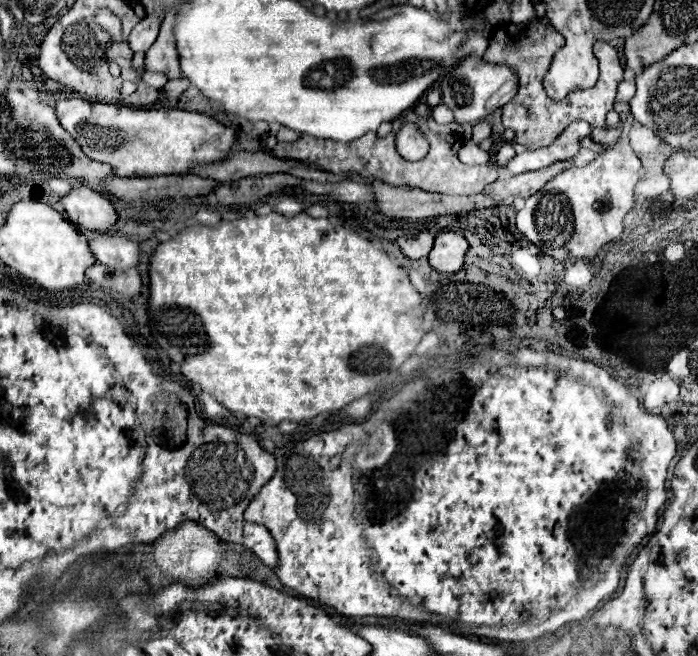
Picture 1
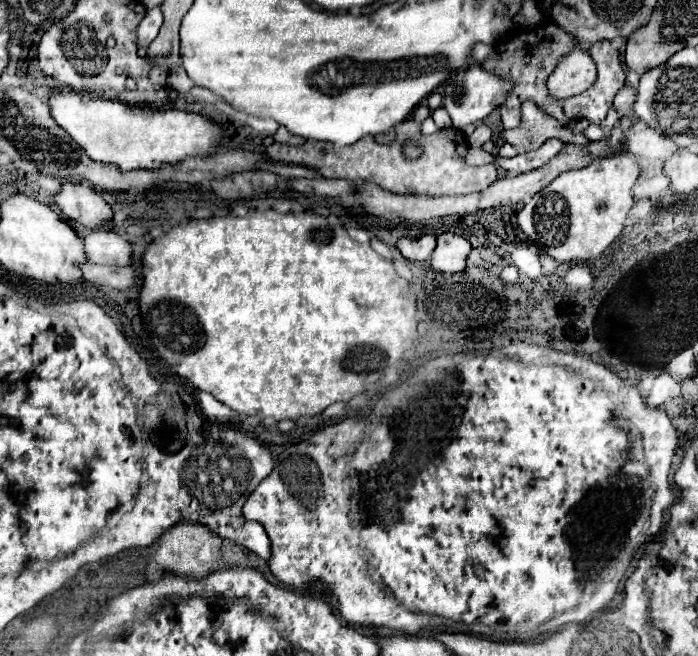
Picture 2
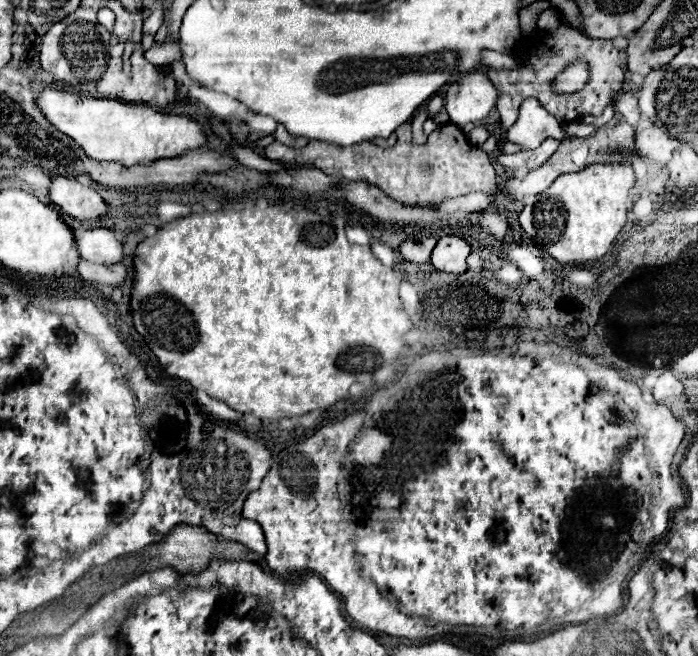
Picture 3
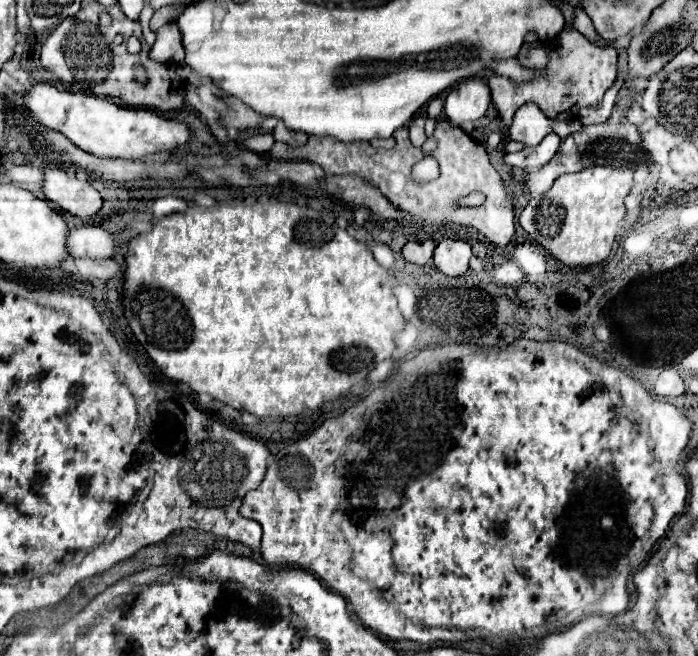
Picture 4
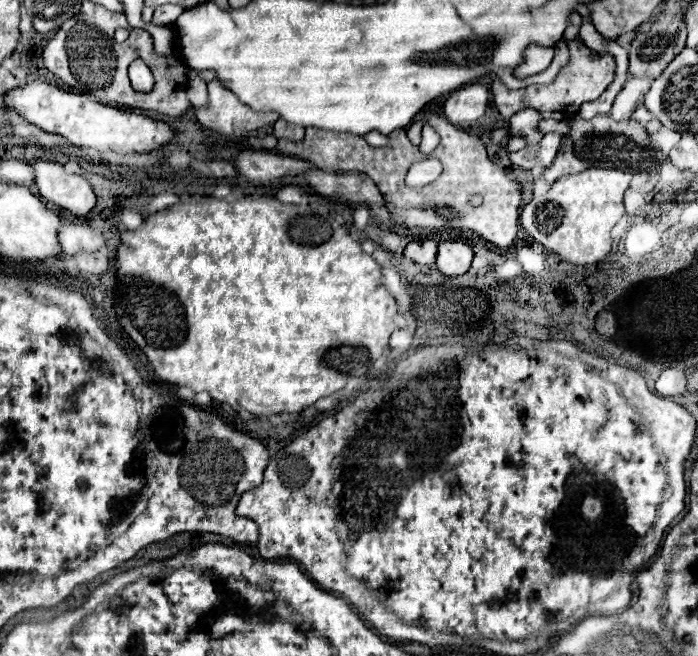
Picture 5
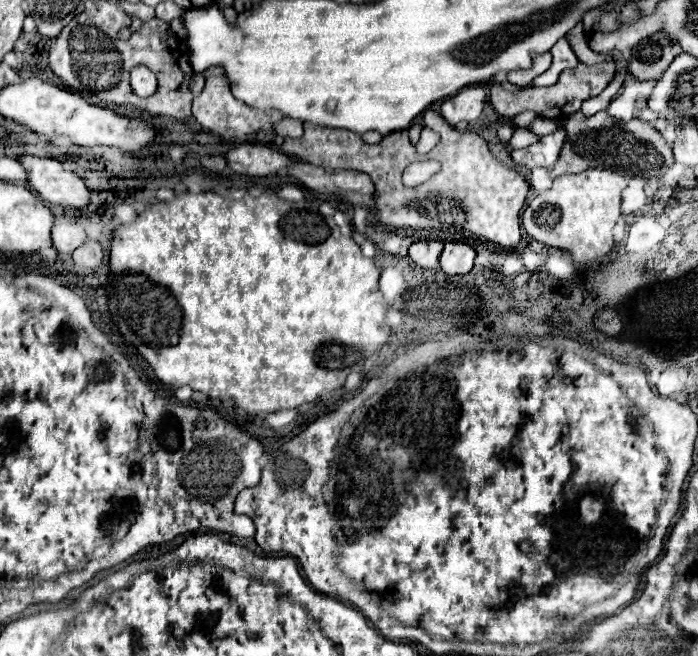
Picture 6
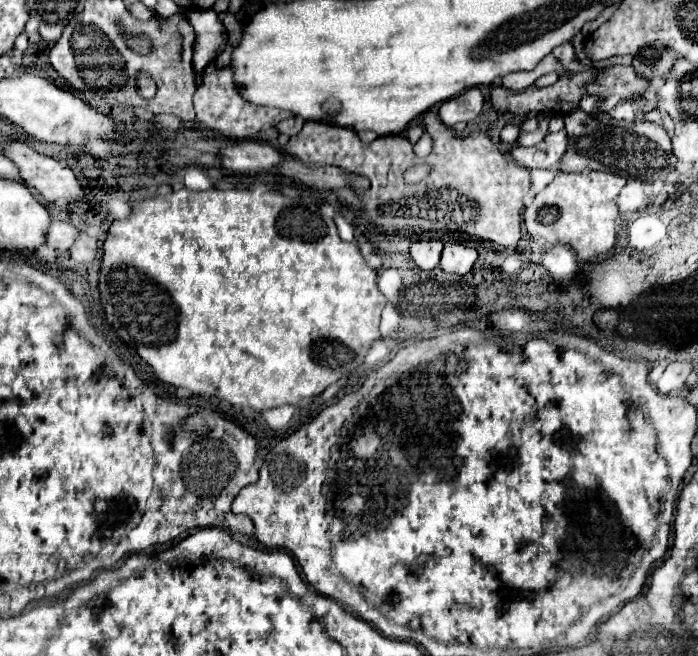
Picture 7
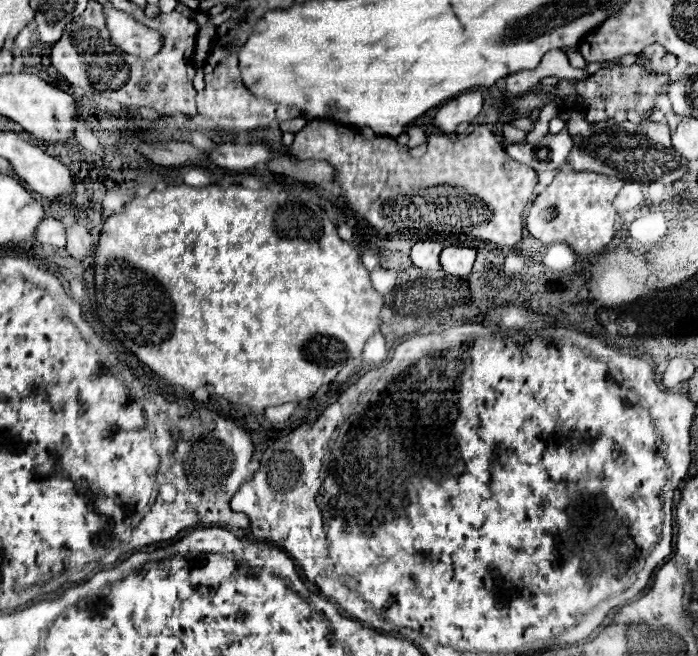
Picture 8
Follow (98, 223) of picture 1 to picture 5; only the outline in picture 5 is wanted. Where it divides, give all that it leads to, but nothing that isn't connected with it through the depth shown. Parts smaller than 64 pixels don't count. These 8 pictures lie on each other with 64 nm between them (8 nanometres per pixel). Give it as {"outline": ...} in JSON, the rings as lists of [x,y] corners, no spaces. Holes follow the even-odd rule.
{"outline":[[[34,162],[36,186],[46,202],[52,202],[76,216],[86,216],[96,208],[96,194],[86,178],[66,174],[62,164]]]}

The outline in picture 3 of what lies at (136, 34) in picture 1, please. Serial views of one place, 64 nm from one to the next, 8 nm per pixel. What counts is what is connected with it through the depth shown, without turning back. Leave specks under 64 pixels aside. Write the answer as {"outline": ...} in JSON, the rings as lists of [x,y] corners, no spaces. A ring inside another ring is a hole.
{"outline":[[[156,8],[156,10],[152,10],[152,14],[144,20],[142,32],[144,32],[144,34],[156,34],[158,28],[162,26],[162,22],[164,22],[164,10]]]}

